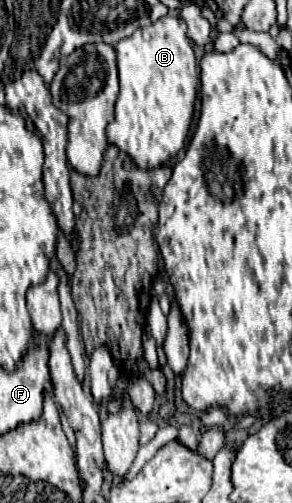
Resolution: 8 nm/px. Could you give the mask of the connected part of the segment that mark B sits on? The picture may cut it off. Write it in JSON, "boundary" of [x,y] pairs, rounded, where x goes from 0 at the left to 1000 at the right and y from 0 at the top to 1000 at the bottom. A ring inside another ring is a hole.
{"boundary":[[[555,32],[534,40],[534,48],[479,56],[432,80],[397,83],[390,99],[397,99],[397,123],[404,123],[411,187],[397,199],[390,243],[363,258],[370,282],[404,290],[418,302],[432,302],[459,318],[459,330],[500,334],[500,338],[541,334],[630,294],[658,227],[664,227],[671,183],[685,167],[685,139],[664,115],[658,87],[637,72],[637,48],[616,36]]]}

